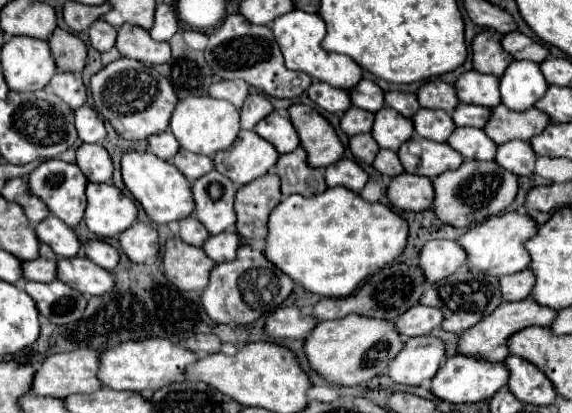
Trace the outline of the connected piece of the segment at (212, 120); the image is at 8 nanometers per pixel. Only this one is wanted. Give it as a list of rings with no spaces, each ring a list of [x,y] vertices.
[[[186,97],[182,99],[170,119],[170,131],[178,139],[182,149],[214,155],[220,149],[228,149],[240,131],[240,113],[230,101],[214,99],[214,97]]]

